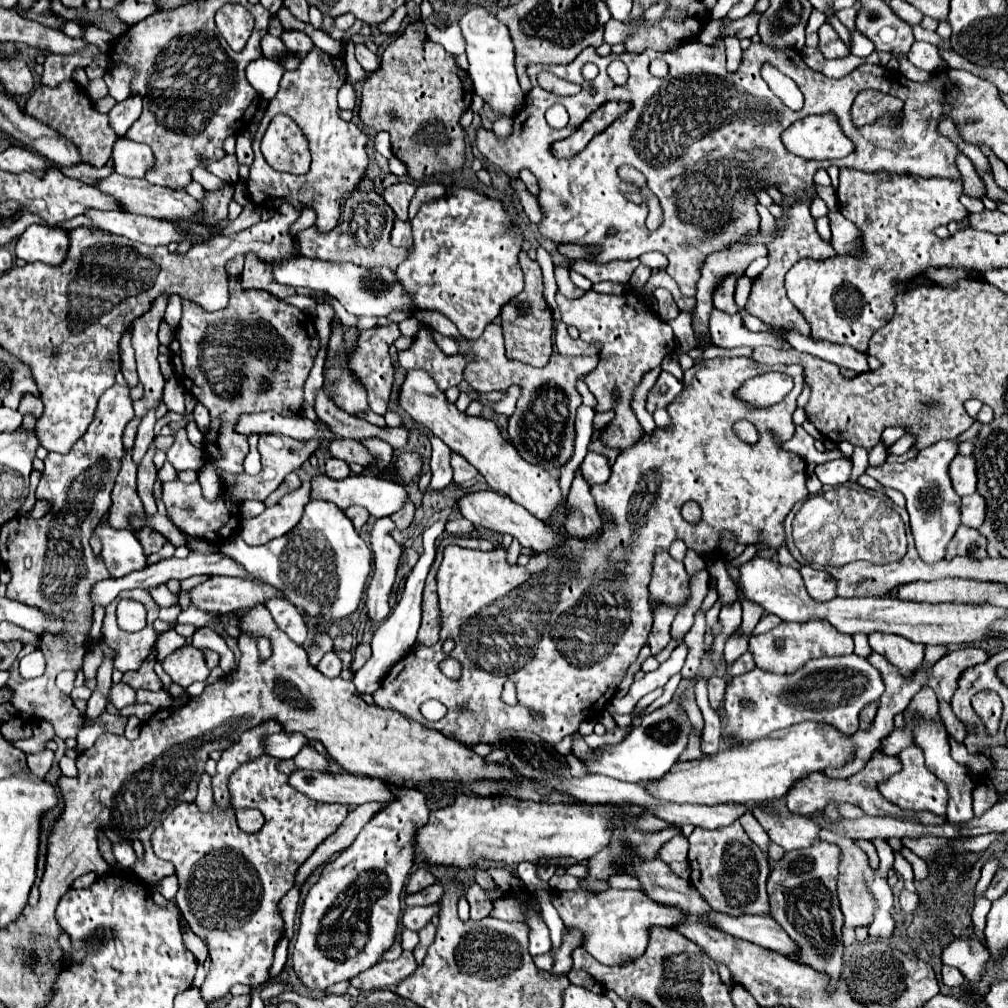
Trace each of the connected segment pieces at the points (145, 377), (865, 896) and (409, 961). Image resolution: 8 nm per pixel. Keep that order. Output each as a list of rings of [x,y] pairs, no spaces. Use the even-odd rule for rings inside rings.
[[[161,294],[151,307],[151,313],[137,317],[131,325],[131,345],[133,345],[135,357],[137,357],[139,381],[145,387],[143,397],[133,403],[135,417],[143,417],[143,413],[147,413],[147,409],[155,409],[163,397],[165,379],[159,371],[159,361],[157,361],[157,347],[159,347],[157,329],[164,317],[168,301],[169,297]]]
[[[829,829],[819,831],[818,839],[839,845],[841,857],[839,857],[839,901],[841,901],[841,911],[845,915],[845,927],[859,927],[859,925],[871,925],[873,923],[873,913],[875,913],[875,899],[871,899],[871,893],[865,887],[865,869],[869,869],[869,859],[867,855],[844,835],[831,833]]]
[[[403,951],[397,961],[381,961],[371,969],[359,973],[353,979],[353,985],[359,991],[375,991],[375,989],[391,989],[409,977],[417,969],[417,961],[413,951]]]

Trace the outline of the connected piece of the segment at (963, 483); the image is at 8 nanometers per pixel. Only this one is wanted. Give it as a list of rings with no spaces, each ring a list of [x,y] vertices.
[[[957,455],[949,465],[949,477],[951,477],[951,485],[953,485],[955,493],[959,493],[959,497],[975,493],[975,485],[977,485],[975,459]]]

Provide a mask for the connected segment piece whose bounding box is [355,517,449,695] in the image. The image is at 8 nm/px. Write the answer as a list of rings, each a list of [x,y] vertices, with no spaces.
[[[441,517],[439,521],[435,521],[431,527],[427,527],[423,531],[423,555],[419,557],[417,565],[413,567],[413,571],[409,573],[407,581],[405,581],[405,589],[403,589],[403,595],[401,599],[397,601],[397,605],[391,609],[389,617],[383,621],[383,625],[379,625],[375,629],[375,635],[373,635],[373,655],[371,659],[355,673],[355,687],[357,687],[357,693],[373,693],[377,687],[379,687],[379,681],[383,681],[383,677],[387,675],[387,669],[391,669],[391,665],[395,665],[395,661],[403,659],[415,645],[415,637],[417,637],[417,631],[419,631],[419,623],[421,623],[421,591],[423,591],[423,585],[425,585],[425,577],[427,577],[427,571],[435,559],[435,539],[445,531],[445,525],[447,525],[447,517]]]

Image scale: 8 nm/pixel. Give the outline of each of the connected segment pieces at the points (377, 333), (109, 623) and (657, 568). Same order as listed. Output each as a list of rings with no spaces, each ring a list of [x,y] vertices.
[[[397,323],[385,325],[385,327],[373,327],[367,331],[361,331],[359,337],[359,349],[351,355],[351,369],[355,369],[355,375],[359,377],[359,381],[363,383],[363,387],[367,389],[367,397],[369,397],[369,407],[375,413],[385,413],[387,411],[387,401],[389,401],[389,393],[393,387],[393,363],[389,357],[389,347],[391,343],[399,337],[399,327]]]
[[[117,601],[109,603],[105,607],[105,619],[103,619],[105,641],[117,653],[115,669],[135,671],[147,659],[147,655],[151,653],[153,643],[157,639],[157,631],[153,629],[153,621],[159,615],[159,605],[157,603],[147,605],[147,627],[143,631],[137,631],[137,633],[127,633],[127,631],[119,629],[116,609]]]
[[[665,549],[655,551],[649,593],[661,601],[671,601],[675,607],[681,607],[689,597],[689,575],[683,563],[675,561]]]

